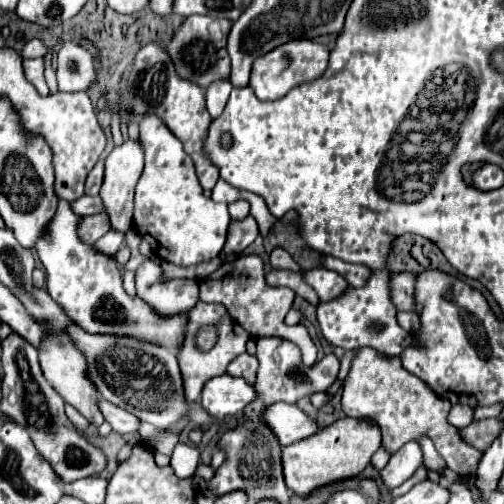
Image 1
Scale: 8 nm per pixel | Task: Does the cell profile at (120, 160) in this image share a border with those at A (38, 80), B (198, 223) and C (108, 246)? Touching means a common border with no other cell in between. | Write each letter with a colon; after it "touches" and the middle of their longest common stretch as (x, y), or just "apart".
A: apart
B: touches (138, 177)
C: touches (118, 230)

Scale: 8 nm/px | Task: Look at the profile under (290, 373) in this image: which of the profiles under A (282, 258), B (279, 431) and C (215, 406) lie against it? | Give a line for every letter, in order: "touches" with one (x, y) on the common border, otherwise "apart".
A: apart
B: touches (276, 401)
C: touches (255, 400)

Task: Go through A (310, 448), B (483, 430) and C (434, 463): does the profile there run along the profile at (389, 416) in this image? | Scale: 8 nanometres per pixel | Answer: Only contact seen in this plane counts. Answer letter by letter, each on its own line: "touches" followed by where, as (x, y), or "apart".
A: touches (371, 421)
B: touches (468, 441)
C: touches (434, 447)

